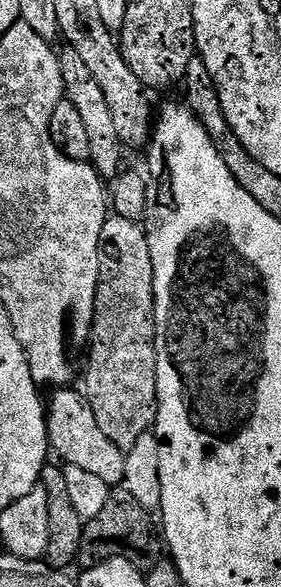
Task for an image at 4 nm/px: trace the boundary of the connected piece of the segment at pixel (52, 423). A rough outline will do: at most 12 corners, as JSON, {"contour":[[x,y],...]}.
{"contour":[[50,391],[47,441],[63,466],[112,488],[126,453],[105,436],[86,393]]}

